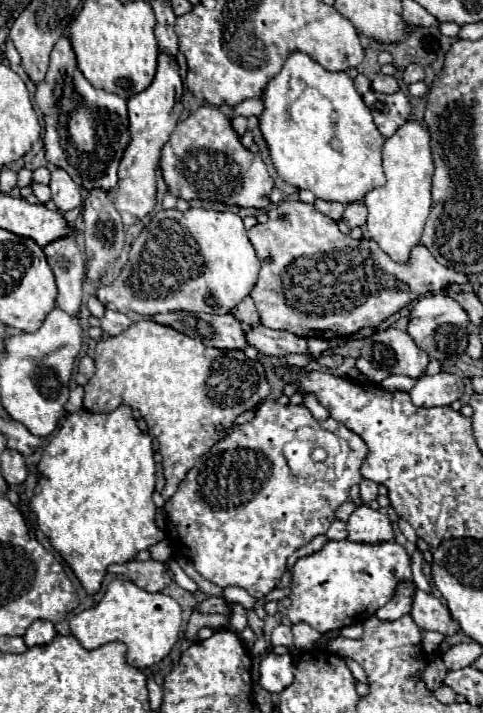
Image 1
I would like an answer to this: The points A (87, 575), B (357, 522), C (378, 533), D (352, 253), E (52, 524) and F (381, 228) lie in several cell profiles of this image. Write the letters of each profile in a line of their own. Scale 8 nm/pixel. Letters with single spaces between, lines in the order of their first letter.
A E
B C
D
F

